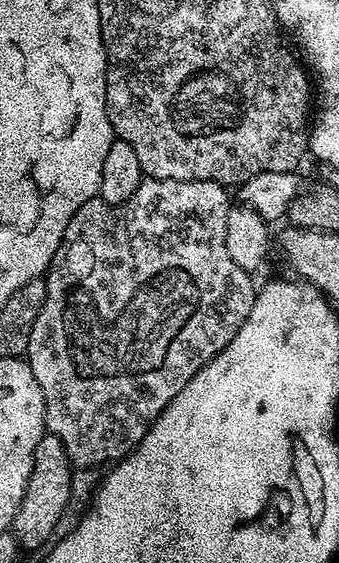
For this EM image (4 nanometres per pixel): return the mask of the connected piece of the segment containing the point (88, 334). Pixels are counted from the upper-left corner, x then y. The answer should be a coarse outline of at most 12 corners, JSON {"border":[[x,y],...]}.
{"border":[[222,184],[71,217],[27,362],[74,468],[130,455],[257,299]]}

